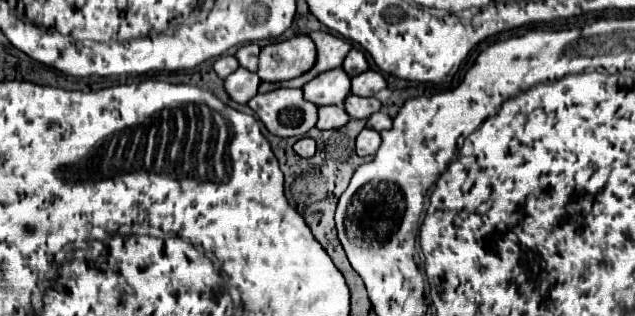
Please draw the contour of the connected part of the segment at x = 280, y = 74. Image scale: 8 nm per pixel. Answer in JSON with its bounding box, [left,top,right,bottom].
[259,34,317,82]

